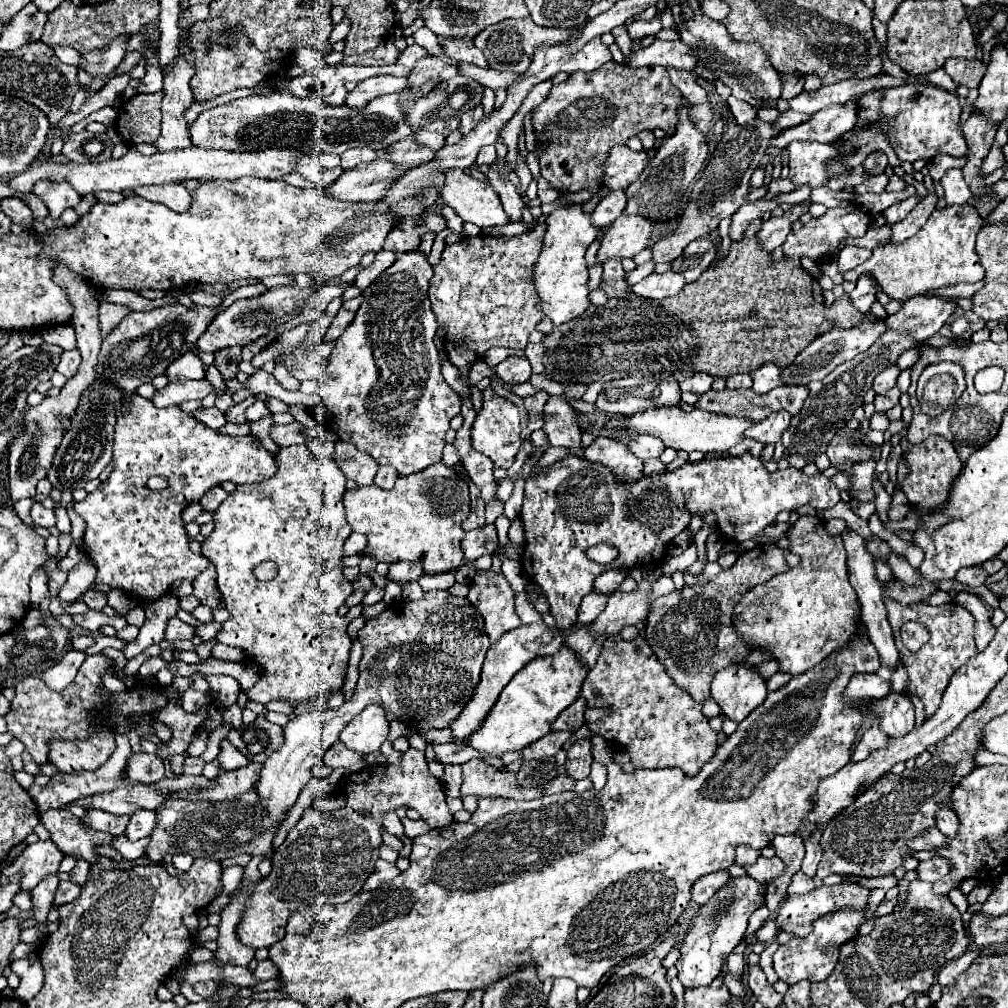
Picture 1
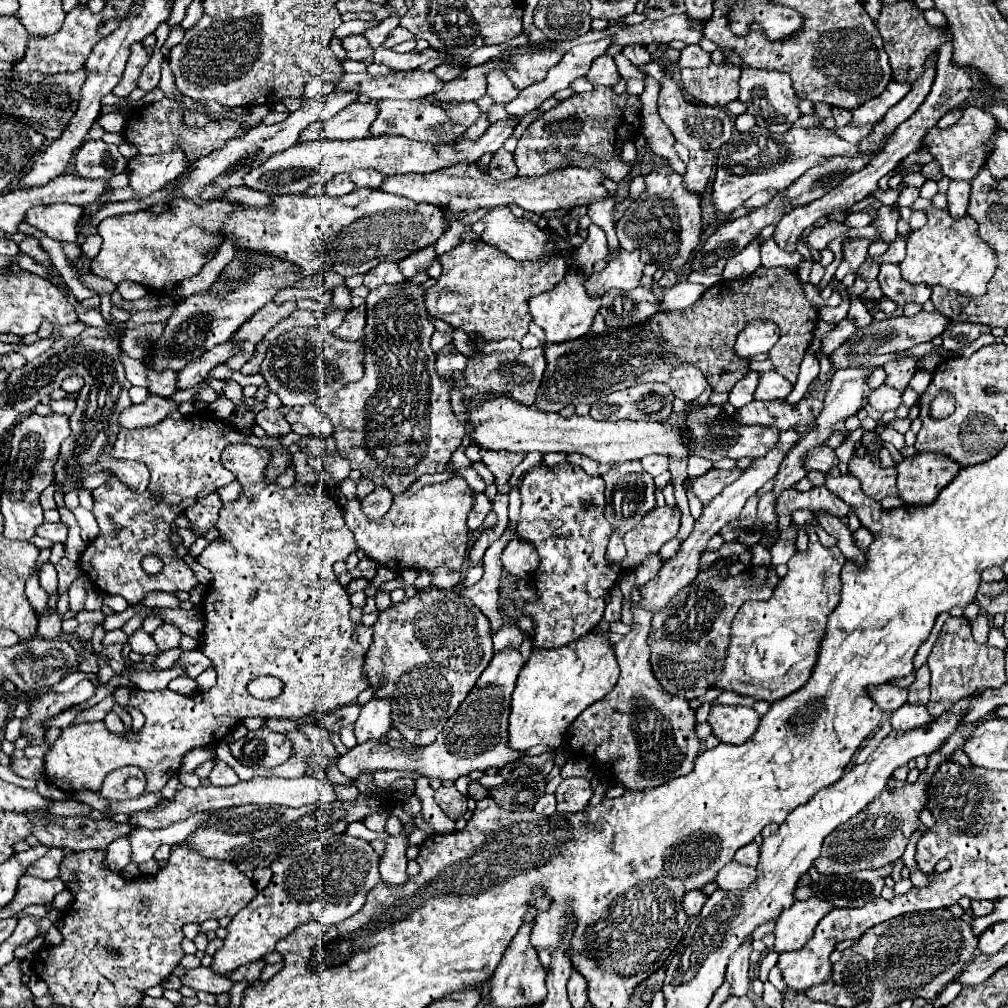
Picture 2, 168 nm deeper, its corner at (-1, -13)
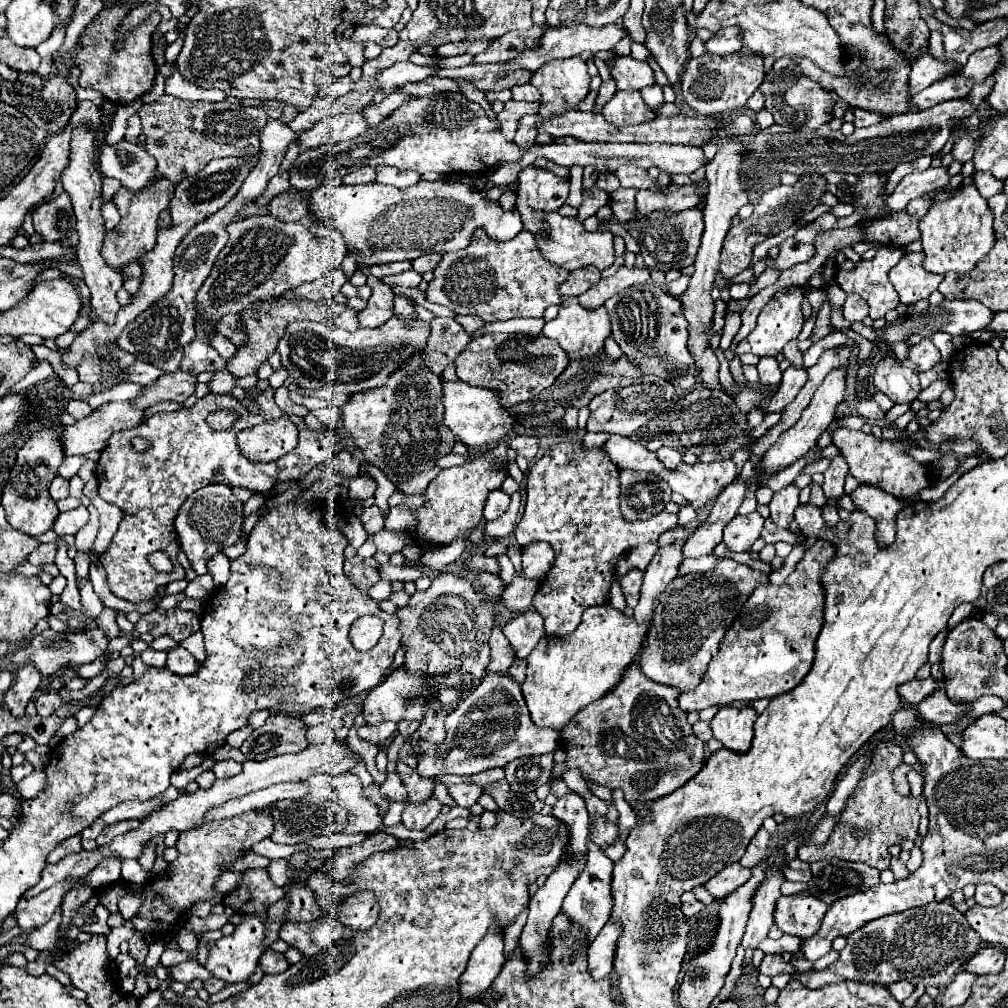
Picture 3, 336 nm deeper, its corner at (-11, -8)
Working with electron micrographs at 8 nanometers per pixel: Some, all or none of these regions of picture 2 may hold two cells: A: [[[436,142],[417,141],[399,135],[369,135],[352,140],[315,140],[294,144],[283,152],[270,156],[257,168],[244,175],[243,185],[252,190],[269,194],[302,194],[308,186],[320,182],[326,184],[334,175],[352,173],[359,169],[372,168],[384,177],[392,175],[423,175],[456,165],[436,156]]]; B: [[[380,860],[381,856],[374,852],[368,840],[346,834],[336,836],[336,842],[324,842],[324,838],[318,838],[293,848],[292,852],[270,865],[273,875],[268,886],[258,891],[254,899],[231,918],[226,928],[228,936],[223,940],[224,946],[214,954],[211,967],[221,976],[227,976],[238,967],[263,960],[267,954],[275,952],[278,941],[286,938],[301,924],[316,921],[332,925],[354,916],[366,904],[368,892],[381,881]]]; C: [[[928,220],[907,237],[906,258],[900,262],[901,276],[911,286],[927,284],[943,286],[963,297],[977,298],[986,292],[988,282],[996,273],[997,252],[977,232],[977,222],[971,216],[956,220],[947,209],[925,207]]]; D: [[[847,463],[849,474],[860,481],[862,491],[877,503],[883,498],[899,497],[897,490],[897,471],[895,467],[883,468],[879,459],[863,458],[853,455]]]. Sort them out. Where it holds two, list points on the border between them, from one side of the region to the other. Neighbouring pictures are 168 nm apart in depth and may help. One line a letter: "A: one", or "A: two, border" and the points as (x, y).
A: one
B: one
C: one
D: one

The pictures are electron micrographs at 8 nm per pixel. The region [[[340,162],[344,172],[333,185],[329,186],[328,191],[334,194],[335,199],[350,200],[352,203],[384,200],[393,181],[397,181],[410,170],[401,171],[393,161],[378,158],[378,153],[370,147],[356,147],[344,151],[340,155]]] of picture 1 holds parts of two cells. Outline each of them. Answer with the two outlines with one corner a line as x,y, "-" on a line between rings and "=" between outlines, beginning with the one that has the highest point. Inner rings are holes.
356,147
344,151
340,155
340,162
344,170
353,169
363,163
372,163
378,158
378,153
370,147
=
377,158
372,163
344,170
328,191
334,194
335,199
350,200
352,203
384,200
393,181
409,170
401,171
393,161

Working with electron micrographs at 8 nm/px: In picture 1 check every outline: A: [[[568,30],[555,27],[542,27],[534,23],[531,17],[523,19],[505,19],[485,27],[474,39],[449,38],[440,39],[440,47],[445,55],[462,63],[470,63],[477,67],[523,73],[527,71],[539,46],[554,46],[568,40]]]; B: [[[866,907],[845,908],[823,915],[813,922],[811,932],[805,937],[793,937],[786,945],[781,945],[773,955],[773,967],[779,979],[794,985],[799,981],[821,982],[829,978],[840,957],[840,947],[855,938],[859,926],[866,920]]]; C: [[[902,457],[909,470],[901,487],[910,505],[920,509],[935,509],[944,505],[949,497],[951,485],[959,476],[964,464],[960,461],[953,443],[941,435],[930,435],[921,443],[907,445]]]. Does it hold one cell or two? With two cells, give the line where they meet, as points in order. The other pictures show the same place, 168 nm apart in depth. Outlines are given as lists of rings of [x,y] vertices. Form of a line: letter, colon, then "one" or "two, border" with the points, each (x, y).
A: two, border (474, 39), (474, 44), (485, 55), (490, 66)
B: one
C: one

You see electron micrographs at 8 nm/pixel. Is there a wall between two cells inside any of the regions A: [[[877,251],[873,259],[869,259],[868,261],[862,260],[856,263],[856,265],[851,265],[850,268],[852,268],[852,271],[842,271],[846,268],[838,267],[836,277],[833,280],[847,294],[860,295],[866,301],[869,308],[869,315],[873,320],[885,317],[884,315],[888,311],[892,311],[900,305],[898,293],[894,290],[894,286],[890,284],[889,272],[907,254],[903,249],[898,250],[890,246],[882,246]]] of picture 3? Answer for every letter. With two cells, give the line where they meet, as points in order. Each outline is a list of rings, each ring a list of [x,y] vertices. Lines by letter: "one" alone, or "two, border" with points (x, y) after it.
A: one

